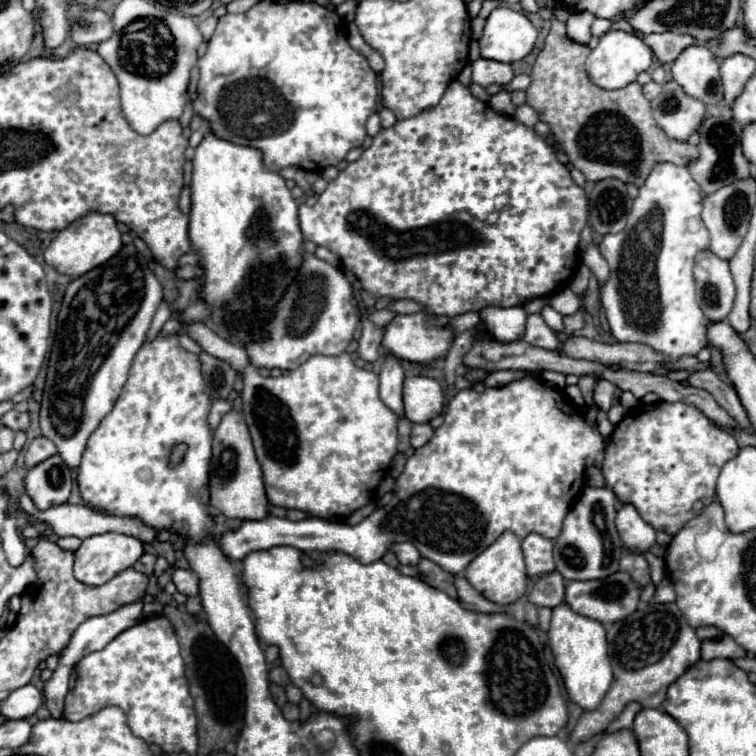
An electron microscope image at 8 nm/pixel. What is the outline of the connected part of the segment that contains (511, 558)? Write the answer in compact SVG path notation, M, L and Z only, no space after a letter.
M512 532L502 534L492 546L488 546L482 554L478 554L468 564L468 568L464 570L464 576L482 596L486 596L494 604L508 606L508 604L514 604L516 600L520 600L526 594L526 584L528 584L524 556L522 556L522 548L520 548L520 538Z

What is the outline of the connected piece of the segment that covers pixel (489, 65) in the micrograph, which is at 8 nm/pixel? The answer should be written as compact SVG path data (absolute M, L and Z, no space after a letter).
M478 58L472 62L472 82L480 86L490 86L490 84L508 84L514 78L512 66L504 62L494 62L486 58Z

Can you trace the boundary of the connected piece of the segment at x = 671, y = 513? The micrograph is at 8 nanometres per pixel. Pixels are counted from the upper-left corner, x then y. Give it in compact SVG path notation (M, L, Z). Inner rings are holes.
M654 402L644 404L638 410L630 410L628 416L624 416L624 420L616 426L606 446L602 474L608 488L612 488L622 502L634 504L642 518L646 518L646 522L650 522L656 530L676 534L684 526L684 522L694 516L692 506L696 500L710 502L710 498L714 498L716 478L722 466L736 454L738 444L734 436L716 426L696 406L684 402Z

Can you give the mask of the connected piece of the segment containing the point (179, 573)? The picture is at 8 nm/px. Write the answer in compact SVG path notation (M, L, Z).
M176 568L174 574L172 574L172 580L174 580L178 592L182 592L186 596L198 596L198 592L200 592L200 580L198 580L198 576L192 570Z

